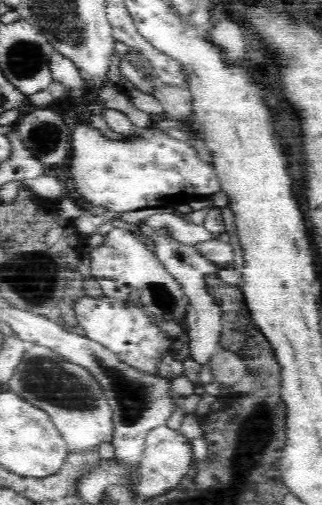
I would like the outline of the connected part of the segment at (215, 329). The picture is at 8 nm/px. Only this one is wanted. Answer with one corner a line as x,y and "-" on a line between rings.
144,220
137,225
140,234
152,242
154,253
156,253
160,263
181,285
184,294
188,297
189,304
185,313
185,320
186,325
188,325
186,331
189,336
190,356
199,363
206,362
208,358
221,351
219,342
220,334
222,334
222,312
220,306
210,294
208,285
206,285
206,278
215,274
218,267
204,259
194,247
178,242
178,239
174,237
173,232
167,226
152,228
152,226
148,226
148,222
146,224
143,222

